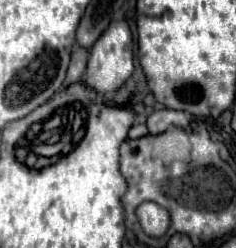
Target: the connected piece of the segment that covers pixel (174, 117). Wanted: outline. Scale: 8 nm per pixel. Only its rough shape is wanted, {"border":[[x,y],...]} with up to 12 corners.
{"border":[[155,111],[147,119],[149,133],[159,135],[179,125],[181,113]]}

